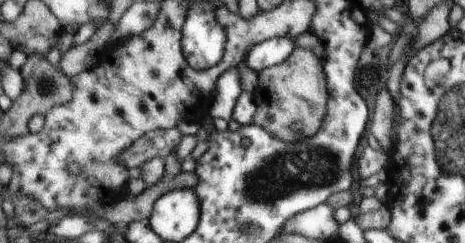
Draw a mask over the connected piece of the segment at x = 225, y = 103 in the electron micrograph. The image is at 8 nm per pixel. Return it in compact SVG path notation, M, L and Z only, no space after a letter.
M238 67L228 70L219 79L219 84L216 86L216 103L212 108L210 116L222 118L225 121L232 119L242 90Z

